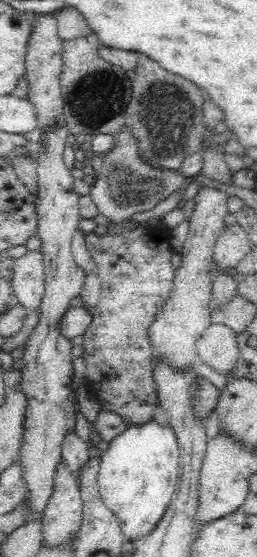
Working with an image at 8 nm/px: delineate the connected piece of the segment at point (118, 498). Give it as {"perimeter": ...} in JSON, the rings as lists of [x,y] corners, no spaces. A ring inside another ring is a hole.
{"perimeter":[[[157,420],[135,422],[134,424],[126,424],[125,429],[113,437],[107,450],[99,458],[99,491],[107,508],[119,518],[125,541],[129,539],[135,541],[146,536],[165,513],[176,489],[180,457],[178,445],[177,434],[168,422],[157,422]]]}

